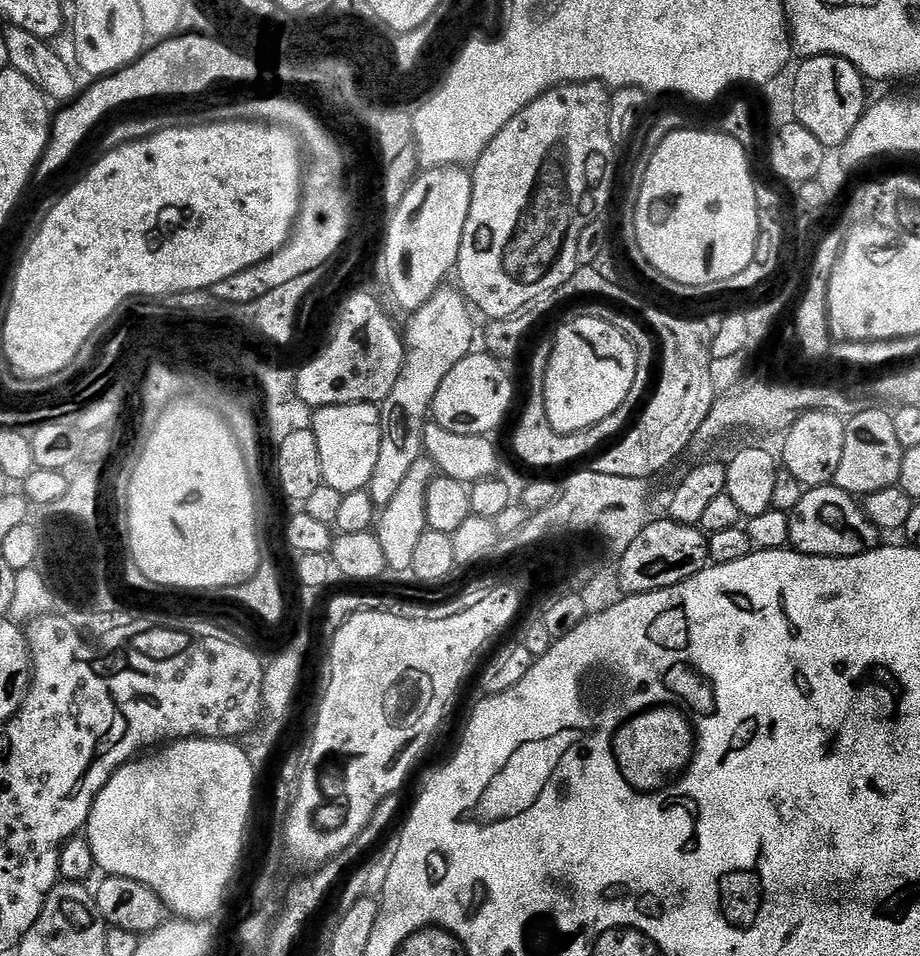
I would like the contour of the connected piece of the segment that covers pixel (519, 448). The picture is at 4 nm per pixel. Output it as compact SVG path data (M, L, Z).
M545 342L545 344L537 346L536 353L532 356L532 365L528 368L528 376L532 379L528 384L528 401L524 404L524 413L521 414L520 421L516 424L516 433L512 436L512 448L516 451L517 458L525 460L532 468L560 468L563 464L572 464L575 460L582 459L583 456L591 457L601 446L607 445L613 438L619 437L629 423L629 409L623 407L614 414L610 414L610 418L581 432L565 434L552 429L544 405L544 371L548 365L548 355L551 353L551 343Z

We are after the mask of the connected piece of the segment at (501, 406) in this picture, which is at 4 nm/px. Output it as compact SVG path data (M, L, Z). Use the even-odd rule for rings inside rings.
M483 350L462 358L438 387L431 409L435 423L450 434L492 434L512 404L512 380L504 372L507 372L505 365Z

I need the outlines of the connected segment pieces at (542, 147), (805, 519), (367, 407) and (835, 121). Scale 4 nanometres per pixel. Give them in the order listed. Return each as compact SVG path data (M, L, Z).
M597 80L559 84L526 106L486 146L471 169L472 197L454 269L464 299L488 320L512 316L533 298L547 297L570 282L578 267L578 238L612 196L618 146L610 138L610 92Z
M835 483L809 488L802 502L788 513L789 545L807 556L857 556L881 547L882 533L866 518L857 497L836 487Z
M339 404L317 408L311 416L310 427L314 438L318 438L324 483L343 493L368 488L378 463L381 441L379 407L375 404Z
M810 56L799 61L800 66L795 69L796 81L794 82L794 111L797 115L796 123L806 126L818 142L822 142L825 149L843 149L845 142L850 138L854 126L864 116L866 101L864 101L864 87L866 81L860 71L853 64L837 56Z

